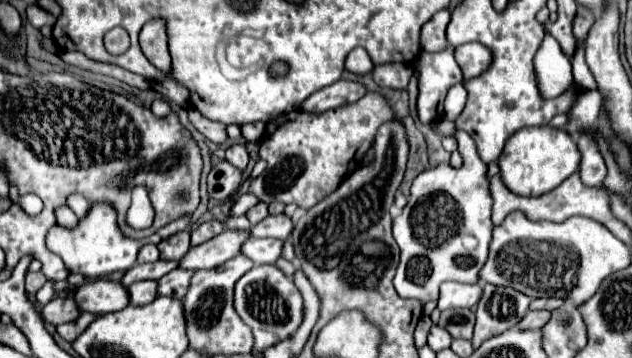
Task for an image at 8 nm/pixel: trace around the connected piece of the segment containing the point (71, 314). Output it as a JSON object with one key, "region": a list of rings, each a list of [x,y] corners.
{"region":[[[54,297],[50,303],[44,305],[44,309],[40,313],[42,313],[44,321],[54,323],[54,325],[76,321],[82,315],[78,305],[74,305],[72,297]]]}

